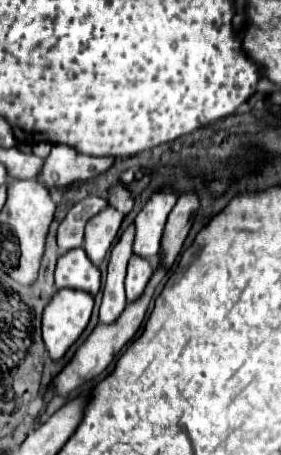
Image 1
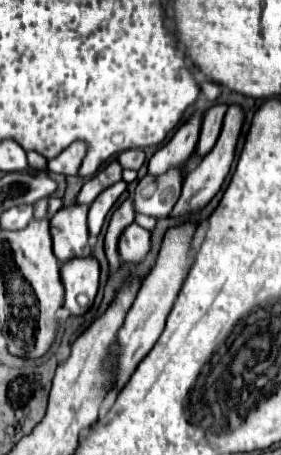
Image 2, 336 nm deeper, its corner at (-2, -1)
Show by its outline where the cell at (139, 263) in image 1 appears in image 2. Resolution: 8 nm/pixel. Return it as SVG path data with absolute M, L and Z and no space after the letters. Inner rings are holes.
M138 223L128 225L118 239L118 255L122 261L138 265L150 249L150 233L142 229Z

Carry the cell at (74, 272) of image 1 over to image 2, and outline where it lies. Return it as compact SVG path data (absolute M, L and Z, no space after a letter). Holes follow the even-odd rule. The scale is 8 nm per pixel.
M68 205L62 207L50 219L50 233L54 243L54 255L60 263L66 263L74 257L88 257L88 225L86 225L88 205Z

